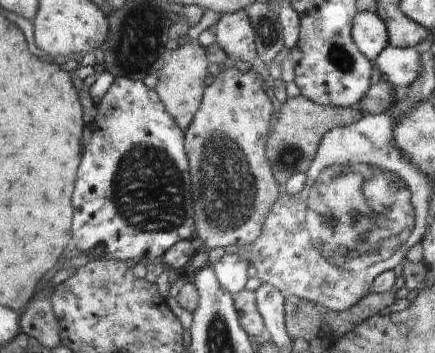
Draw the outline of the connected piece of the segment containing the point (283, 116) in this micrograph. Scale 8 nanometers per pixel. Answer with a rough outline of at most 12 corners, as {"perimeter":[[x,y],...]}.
{"perimeter":[[303,96],[281,106],[268,156],[279,182],[307,173],[331,128],[363,118],[359,106]]}

